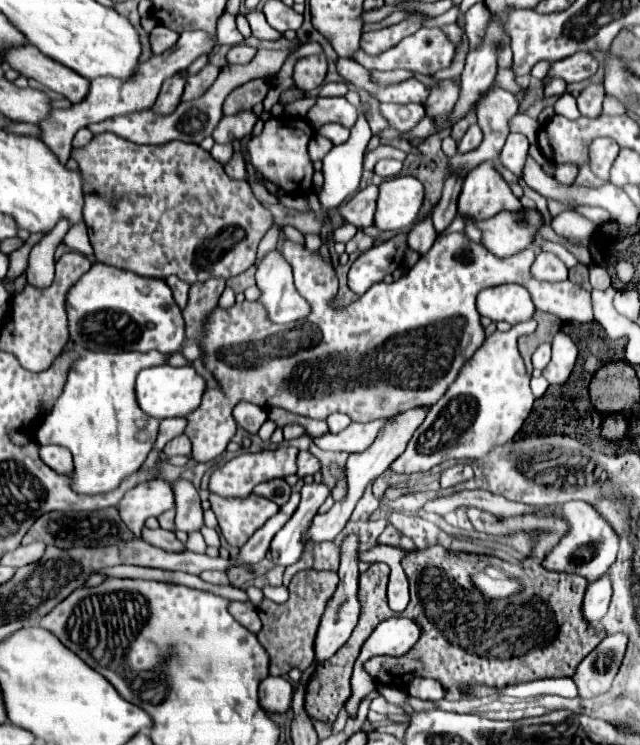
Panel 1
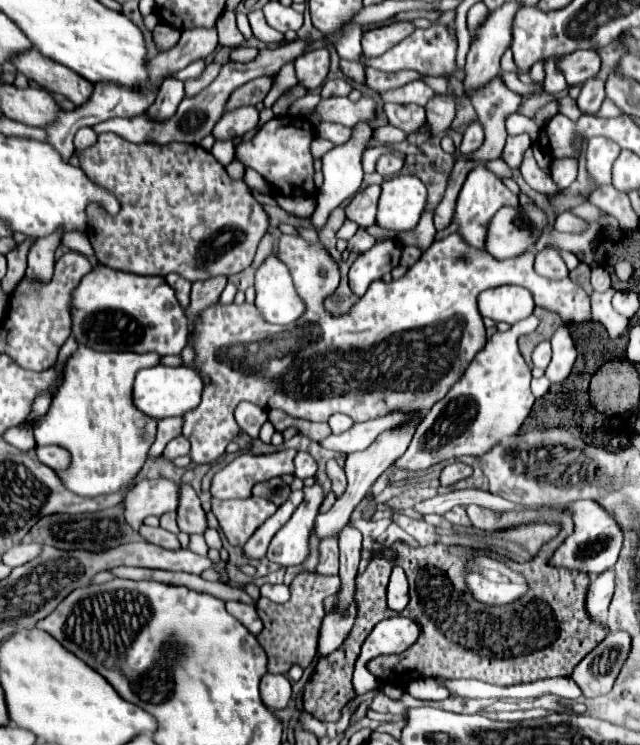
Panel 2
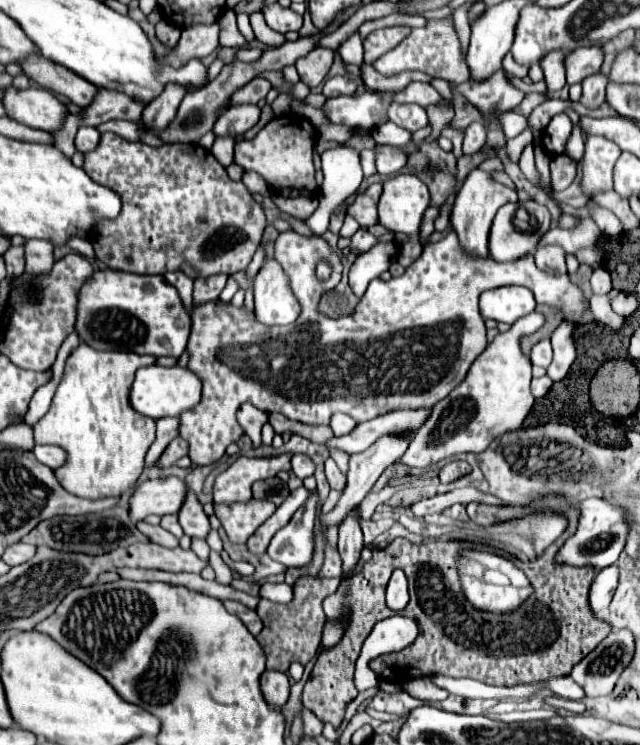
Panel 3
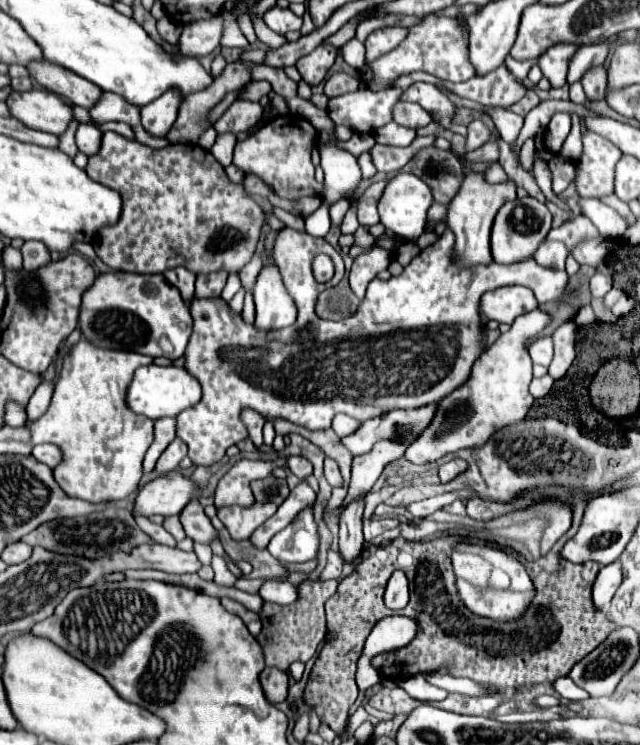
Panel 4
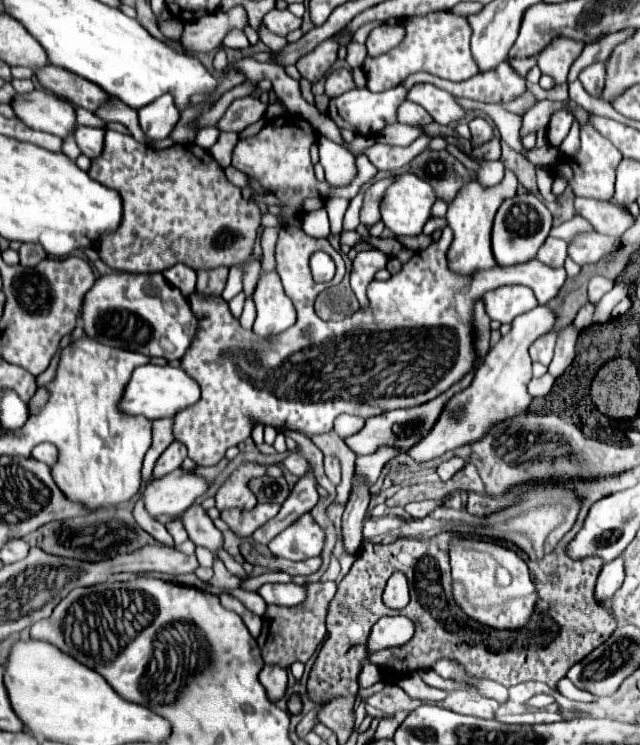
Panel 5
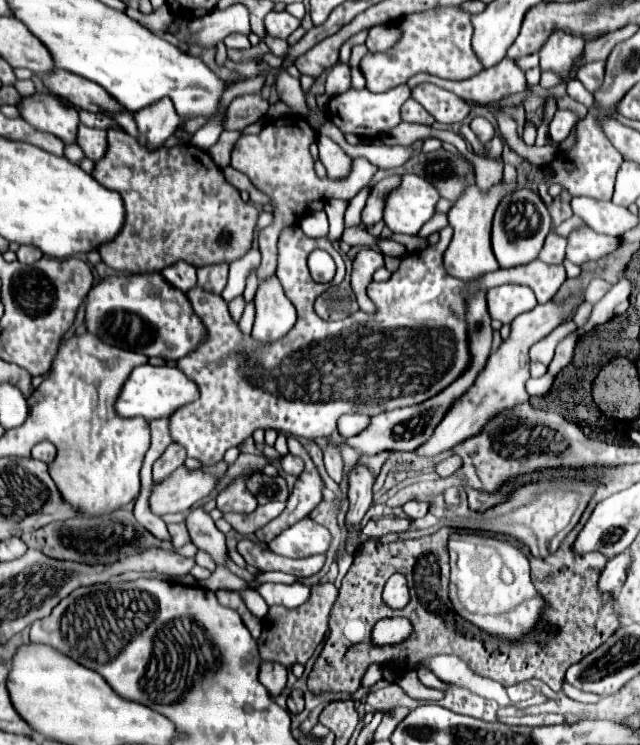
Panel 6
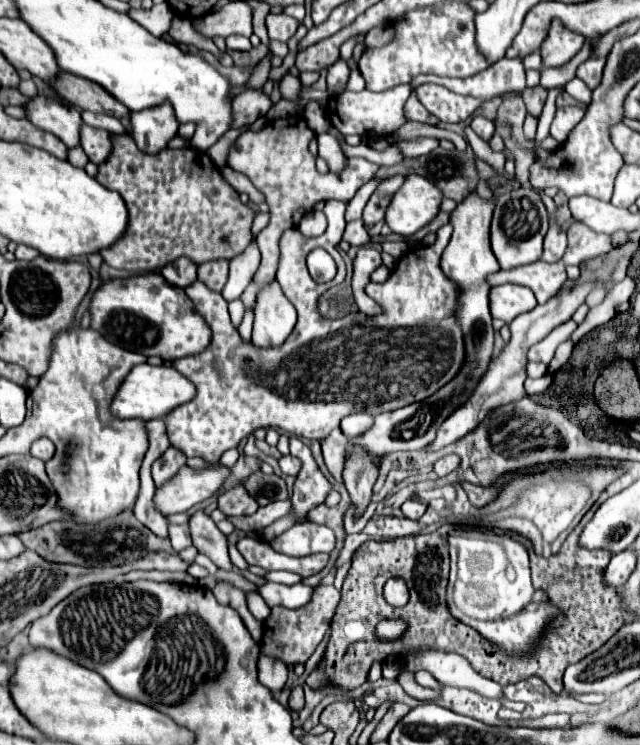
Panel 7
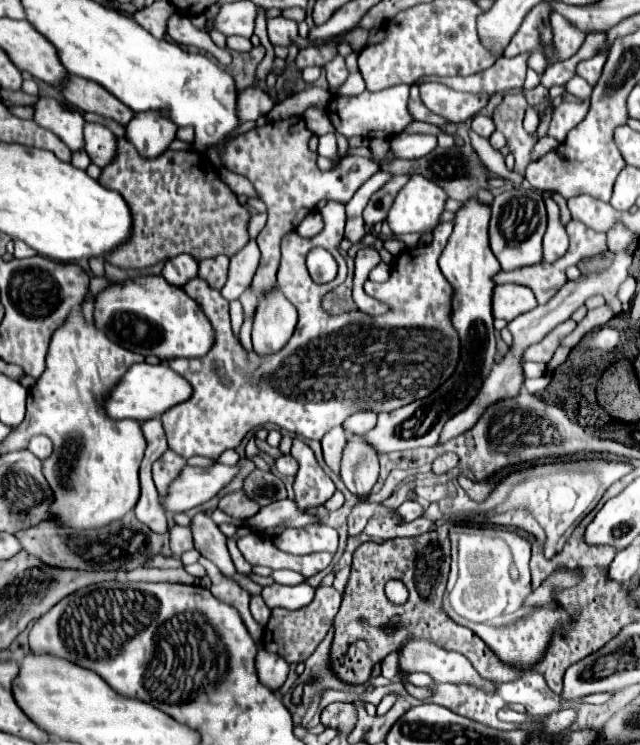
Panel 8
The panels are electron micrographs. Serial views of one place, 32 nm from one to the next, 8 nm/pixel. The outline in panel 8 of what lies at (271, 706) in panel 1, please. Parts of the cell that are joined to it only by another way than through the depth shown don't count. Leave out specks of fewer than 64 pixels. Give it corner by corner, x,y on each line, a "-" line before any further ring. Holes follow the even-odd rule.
258,646
256,670
260,682
276,692
288,676
288,662
280,660
280,656
272,656
272,652
264,652
264,646

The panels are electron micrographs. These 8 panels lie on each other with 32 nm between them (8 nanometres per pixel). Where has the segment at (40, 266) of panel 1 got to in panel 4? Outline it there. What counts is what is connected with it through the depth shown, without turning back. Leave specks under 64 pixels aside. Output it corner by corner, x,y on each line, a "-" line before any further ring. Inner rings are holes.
24,242
24,246
20,248
22,252
22,264
26,270
36,270
42,264
50,262
50,252
46,250
46,246
42,242

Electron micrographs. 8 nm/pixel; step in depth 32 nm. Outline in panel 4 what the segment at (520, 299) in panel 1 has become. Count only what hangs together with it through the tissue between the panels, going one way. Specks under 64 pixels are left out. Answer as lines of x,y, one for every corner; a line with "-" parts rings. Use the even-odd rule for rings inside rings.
502,286
490,290
480,300
484,314
490,320
512,324
512,320
520,314
526,314
538,306
534,292
526,286

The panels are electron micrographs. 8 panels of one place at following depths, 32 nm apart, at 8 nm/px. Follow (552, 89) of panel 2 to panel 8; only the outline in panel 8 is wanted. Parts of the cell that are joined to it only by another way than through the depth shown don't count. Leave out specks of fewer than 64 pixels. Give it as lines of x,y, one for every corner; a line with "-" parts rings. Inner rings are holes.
552,12
550,24
552,24
552,32
554,32
554,48
550,48
550,52
544,52
544,54
546,54
548,62
554,64
554,62
574,56
578,52
578,48
582,46
586,32
576,28
568,18
560,16
558,12

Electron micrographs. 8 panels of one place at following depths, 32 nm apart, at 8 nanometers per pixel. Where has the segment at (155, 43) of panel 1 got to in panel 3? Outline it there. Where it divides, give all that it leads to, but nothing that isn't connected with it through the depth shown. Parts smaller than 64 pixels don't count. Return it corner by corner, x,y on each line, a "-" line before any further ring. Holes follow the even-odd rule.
164,18
156,24
156,36
171,48
175,47
178,43
181,31
181,28
178,28
178,26
174,24
170,24
170,22
164,20

